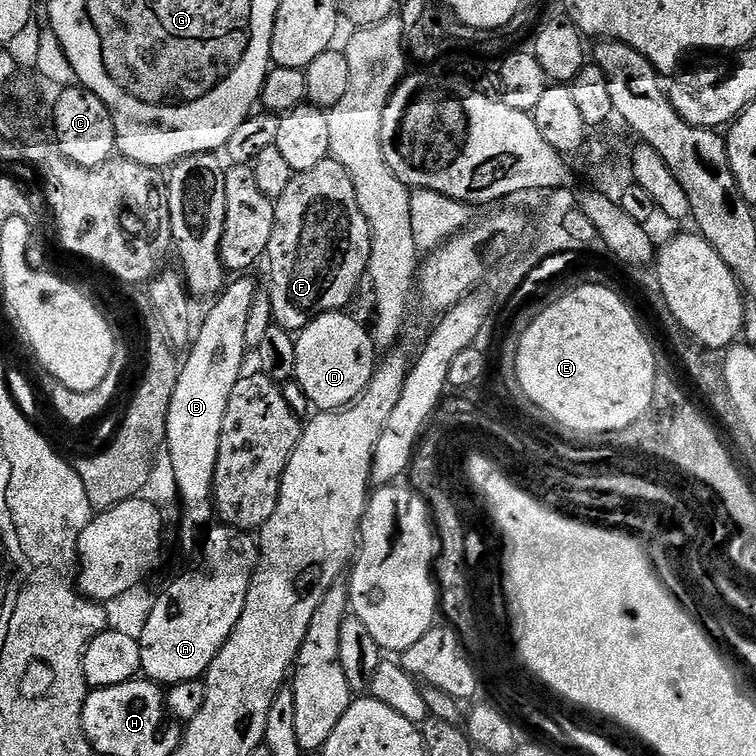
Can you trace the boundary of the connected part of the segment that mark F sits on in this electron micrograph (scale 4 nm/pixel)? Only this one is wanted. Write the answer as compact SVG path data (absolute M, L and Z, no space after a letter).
M331 158L318 162L305 172L297 172L292 177L286 194L275 200L276 225L270 238L266 253L266 265L272 275L272 318L275 327L285 328L288 332L299 334L312 320L317 320L327 312L342 312L356 296L356 287L360 279L365 279L370 254L372 253L372 235L366 222L366 214L358 206L358 194L354 182L342 166L342 162Z

